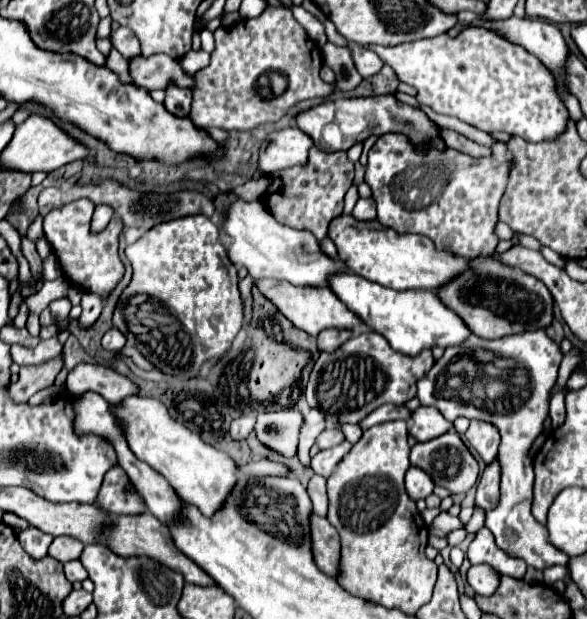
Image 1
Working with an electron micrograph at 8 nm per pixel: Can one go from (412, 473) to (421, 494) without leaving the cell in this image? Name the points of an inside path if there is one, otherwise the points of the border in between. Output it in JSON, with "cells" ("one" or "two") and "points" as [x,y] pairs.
{"cells":"one","points":[[412,489]]}

